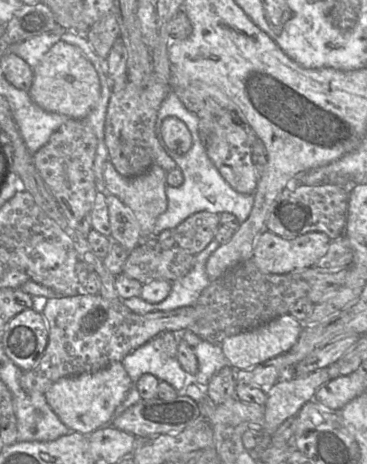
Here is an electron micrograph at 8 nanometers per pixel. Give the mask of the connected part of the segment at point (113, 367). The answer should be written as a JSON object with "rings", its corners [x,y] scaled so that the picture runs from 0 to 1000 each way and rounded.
{"rings":[[[311,780],[262,802],[172,813],[120,847],[139,881],[193,929],[243,938],[300,914],[316,877],[341,860],[357,834],[357,817],[332,780]]]}

